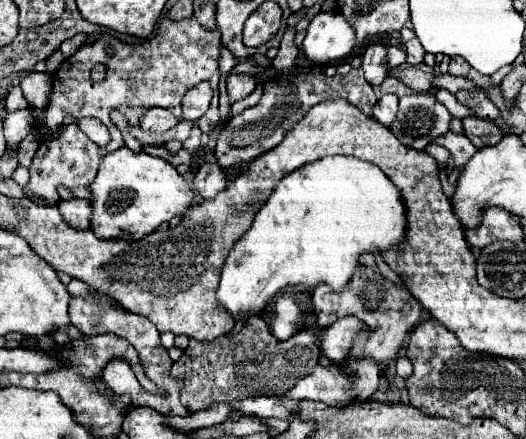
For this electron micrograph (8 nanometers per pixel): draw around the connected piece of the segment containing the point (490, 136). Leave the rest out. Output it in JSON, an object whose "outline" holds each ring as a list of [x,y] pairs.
{"outline":[[[475,116],[463,118],[463,128],[465,128],[465,136],[477,146],[477,148],[485,148],[485,146],[493,146],[497,142],[501,142],[503,138],[503,130],[489,120],[481,120]]]}

